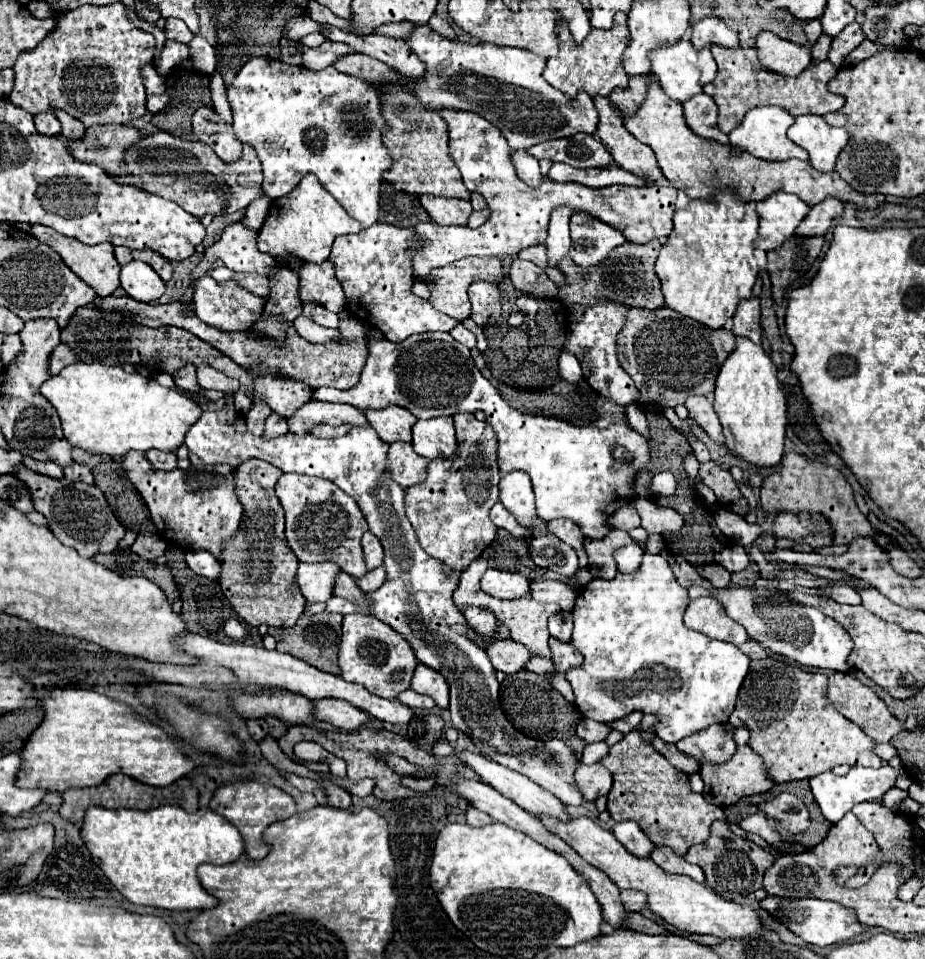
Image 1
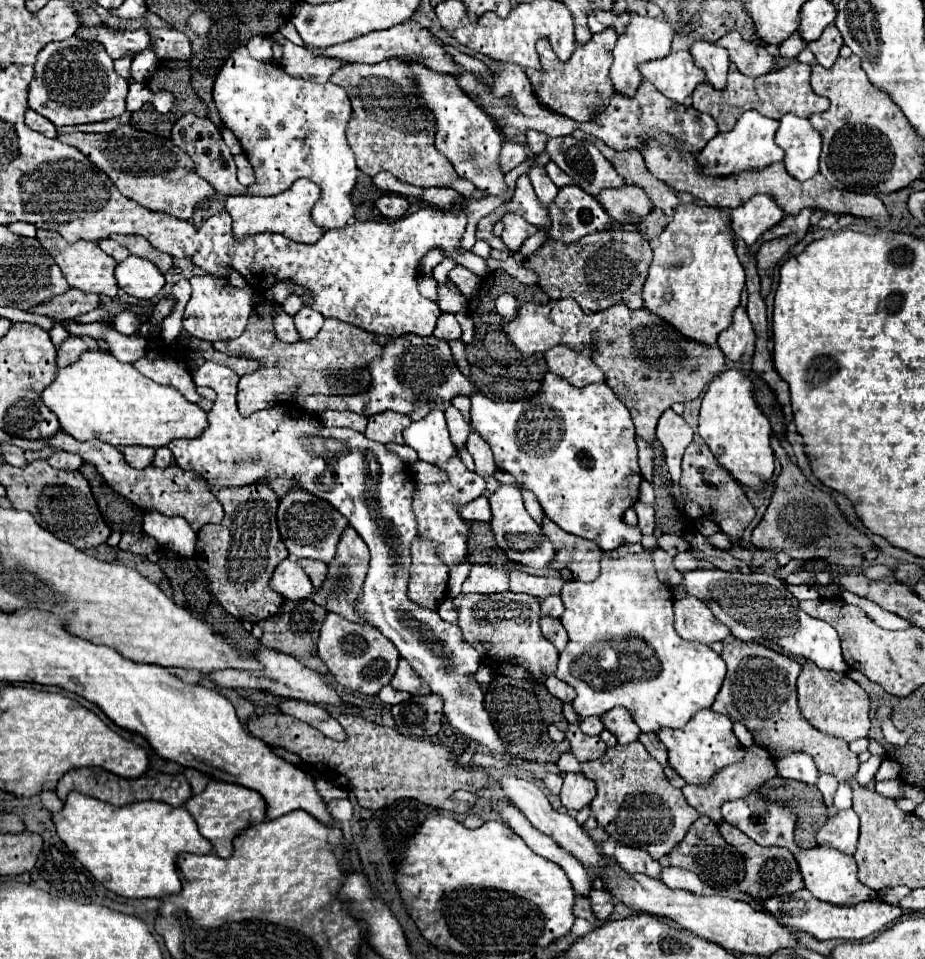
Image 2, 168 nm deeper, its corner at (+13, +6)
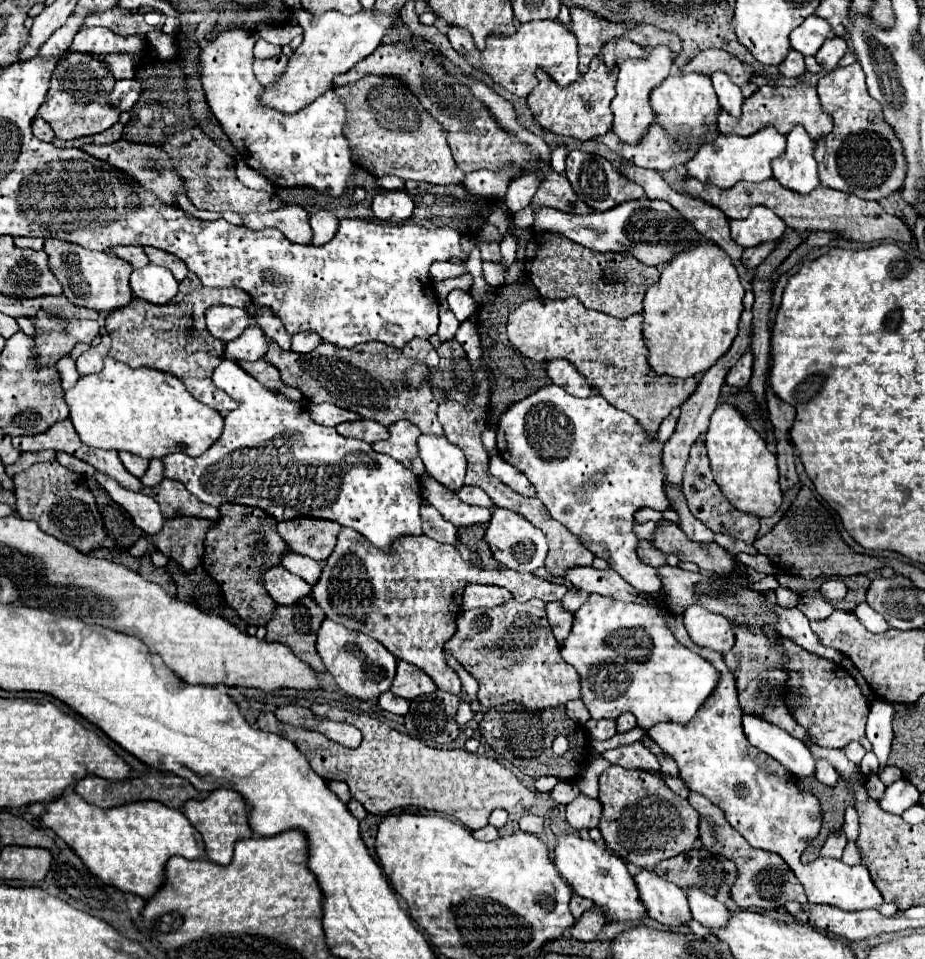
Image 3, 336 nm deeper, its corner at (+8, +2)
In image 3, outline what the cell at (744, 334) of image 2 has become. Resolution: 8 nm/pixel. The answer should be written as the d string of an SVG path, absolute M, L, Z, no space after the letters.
M747 350L747 352L737 360L737 364L729 370L729 374L727 374L727 384L737 386L737 388L743 388L743 386L749 384L751 372L753 372L753 354L751 354L751 350Z

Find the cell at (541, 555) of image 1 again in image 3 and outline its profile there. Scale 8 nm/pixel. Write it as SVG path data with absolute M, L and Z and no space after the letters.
M505 508L493 510L493 518L485 532L485 540L497 562L519 572L535 572L537 568L541 568L547 556L547 548L549 548L547 538L545 534L541 534L541 530L529 524L529 520L521 518L521 514L515 514L513 510L505 510Z

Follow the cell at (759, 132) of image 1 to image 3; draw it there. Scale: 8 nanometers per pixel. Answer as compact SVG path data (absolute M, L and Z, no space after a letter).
M763 126L753 136L725 136L719 134L713 144L705 144L699 152L685 164L687 174L701 180L711 182L719 188L731 188L739 180L747 182L763 182L773 176L771 162L779 158L785 150L785 136L779 134L773 126Z

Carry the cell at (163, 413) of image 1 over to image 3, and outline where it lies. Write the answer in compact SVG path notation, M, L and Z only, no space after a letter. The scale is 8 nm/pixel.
M105 358L103 370L97 374L87 374L77 380L73 388L65 392L65 402L69 406L69 420L81 442L93 448L113 448L117 452L127 450L143 458L163 458L171 452L185 452L189 456L199 456L205 452L223 432L223 418L213 408L195 400L183 382L171 374L163 374L151 368L129 368L123 362Z

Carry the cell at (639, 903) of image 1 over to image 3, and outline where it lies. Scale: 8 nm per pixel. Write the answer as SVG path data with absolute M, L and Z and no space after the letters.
M595 906L589 912L585 912L581 916L581 920L577 920L577 924L571 928L571 936L577 938L577 940L583 940L583 942L589 942L601 932L605 922L607 922L605 912Z

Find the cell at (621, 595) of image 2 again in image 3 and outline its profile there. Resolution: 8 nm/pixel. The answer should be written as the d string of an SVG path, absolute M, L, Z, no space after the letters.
M589 594L585 604L575 612L575 622L561 646L561 656L577 670L581 678L581 700L585 696L585 706L593 720L611 720L623 712L631 712L637 718L637 726L643 730L649 730L659 722L687 724L721 680L711 662L675 640L663 606L617 602L615 598L605 598L601 594Z

